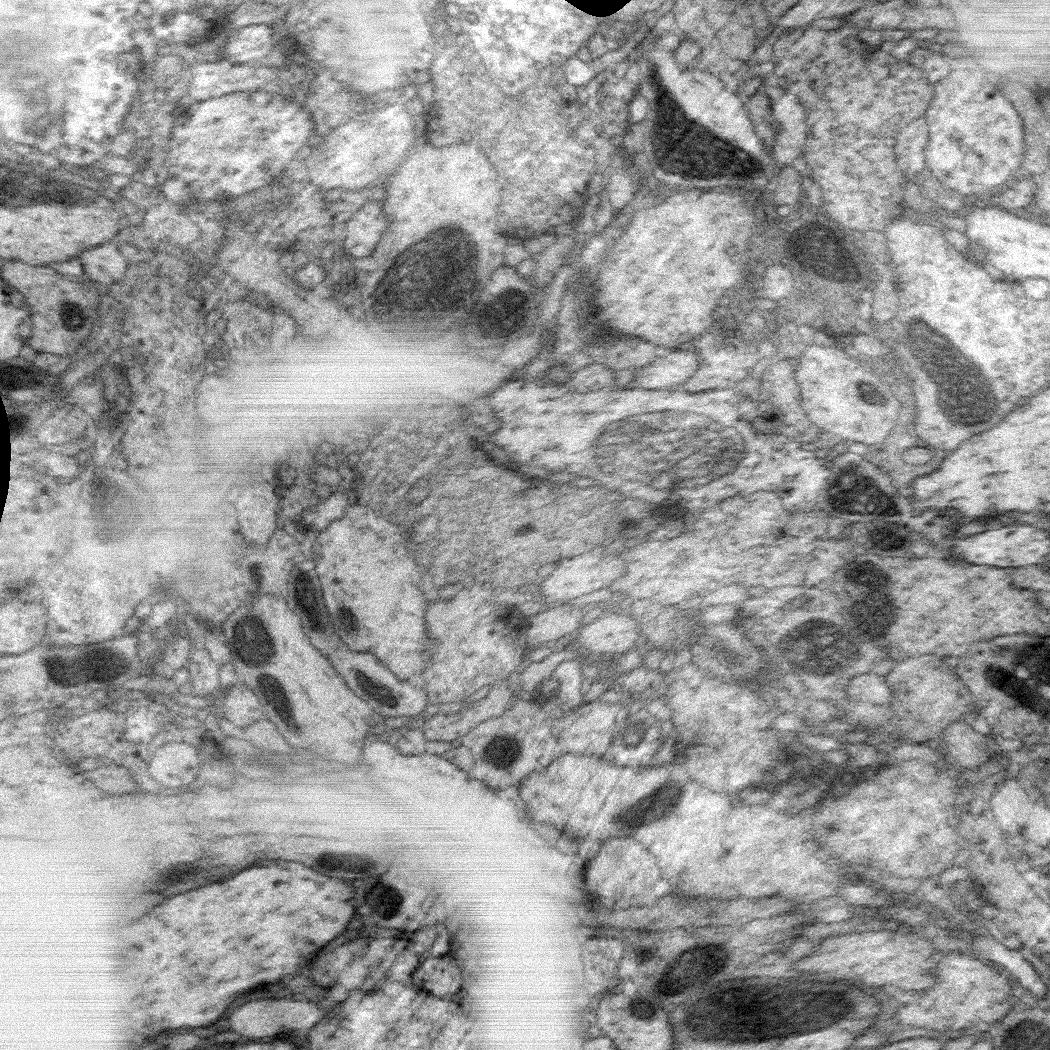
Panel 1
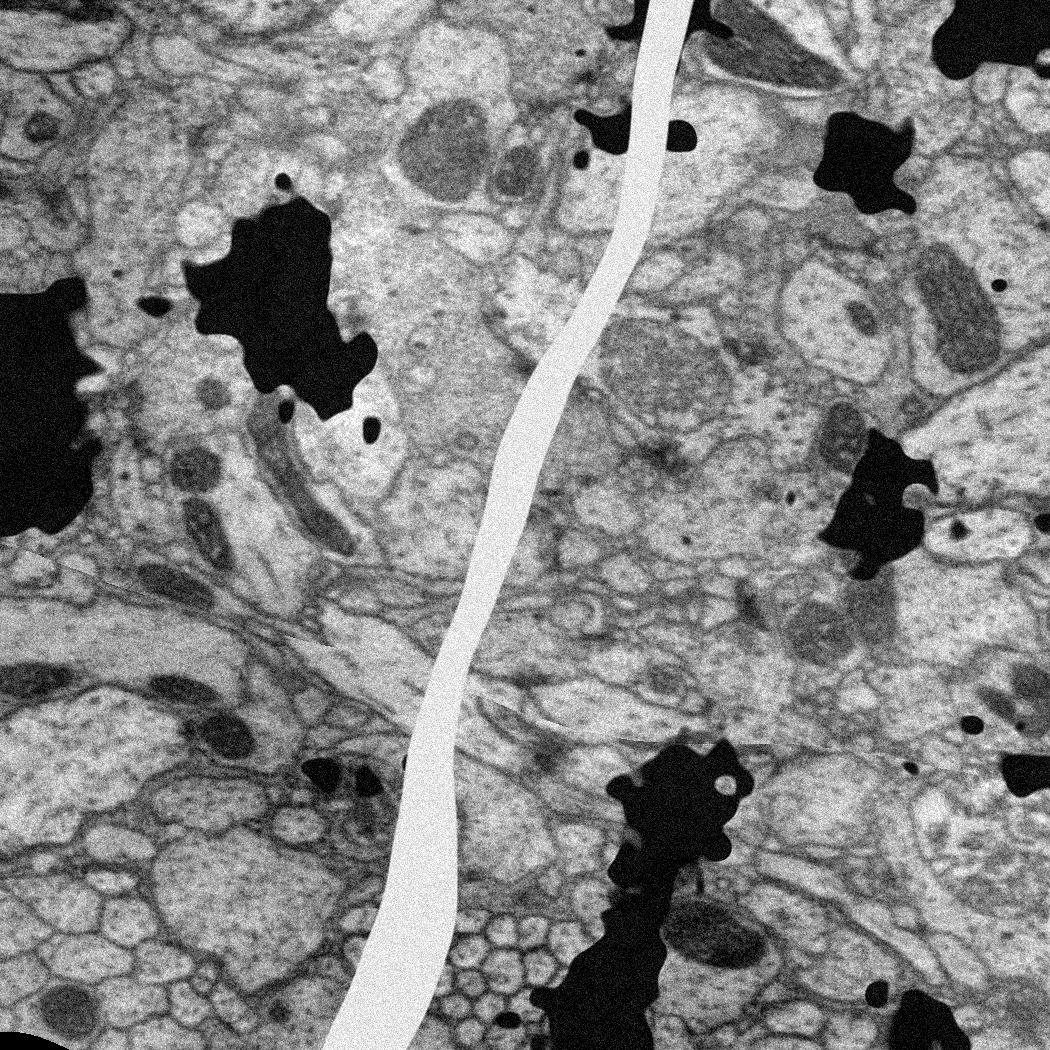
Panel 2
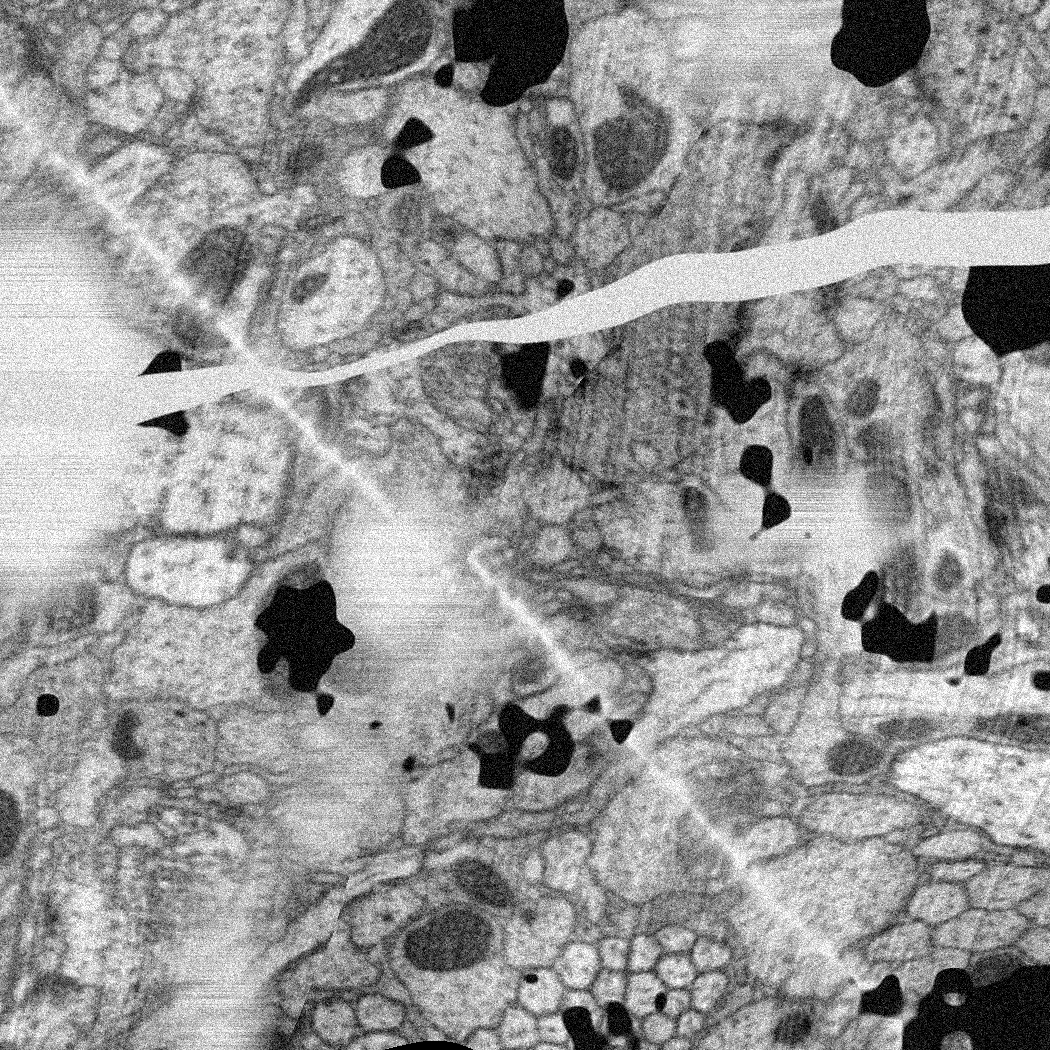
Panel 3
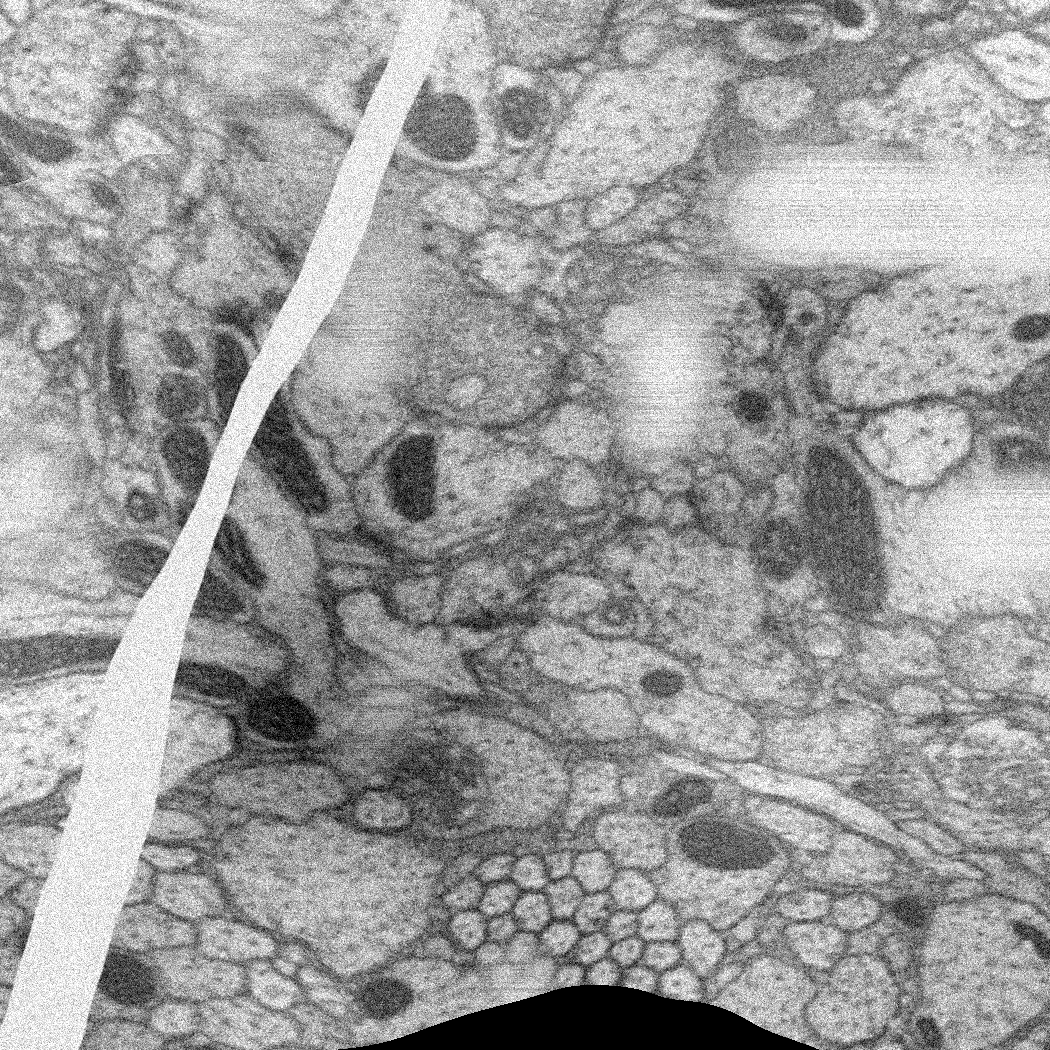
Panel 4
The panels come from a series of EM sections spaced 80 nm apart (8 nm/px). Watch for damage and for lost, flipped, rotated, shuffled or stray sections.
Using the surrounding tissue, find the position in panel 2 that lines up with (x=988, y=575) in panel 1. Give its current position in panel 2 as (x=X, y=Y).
(x=974, y=567)

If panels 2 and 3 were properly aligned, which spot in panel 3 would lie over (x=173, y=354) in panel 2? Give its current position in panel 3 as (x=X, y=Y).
(x=905, y=350)

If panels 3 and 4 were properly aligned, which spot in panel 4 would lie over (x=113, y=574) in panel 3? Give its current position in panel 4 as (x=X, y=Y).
(x=987, y=436)

